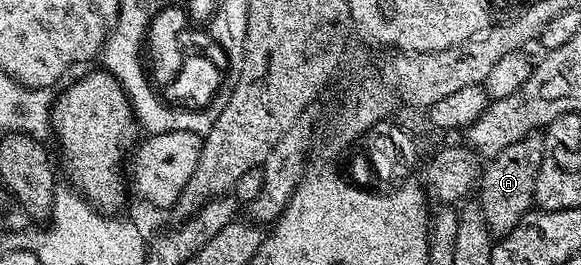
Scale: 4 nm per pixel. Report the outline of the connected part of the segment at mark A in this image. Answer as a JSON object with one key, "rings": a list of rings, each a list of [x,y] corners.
{"rings":[[[536,132],[517,140],[517,144],[509,144],[509,148],[497,152],[497,156],[490,158],[482,167],[477,183],[477,205],[483,211],[487,229],[492,235],[507,234],[523,219],[524,214],[532,209],[535,201],[535,181],[541,168],[542,155],[543,134]]]}

